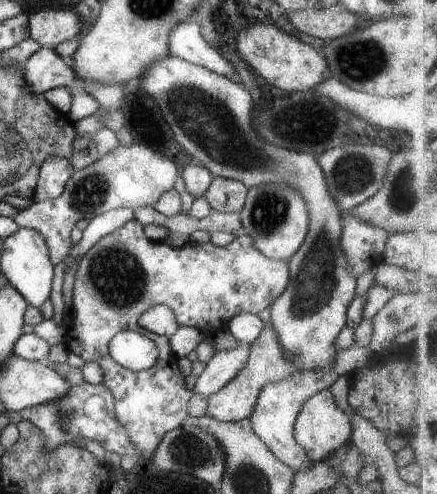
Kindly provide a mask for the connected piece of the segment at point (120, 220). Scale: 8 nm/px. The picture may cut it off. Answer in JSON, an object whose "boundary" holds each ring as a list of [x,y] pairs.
{"boundary":[[[128,207],[112,209],[87,220],[87,226],[83,228],[81,239],[69,250],[70,258],[79,260],[97,240],[110,234],[113,230],[124,226],[129,220],[134,219],[134,210]]]}

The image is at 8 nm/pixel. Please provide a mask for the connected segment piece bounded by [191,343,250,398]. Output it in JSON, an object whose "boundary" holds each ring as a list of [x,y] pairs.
{"boundary":[[[239,343],[233,349],[215,351],[205,363],[203,372],[197,376],[197,382],[191,392],[207,398],[228,384],[245,367],[250,354],[247,343]]]}

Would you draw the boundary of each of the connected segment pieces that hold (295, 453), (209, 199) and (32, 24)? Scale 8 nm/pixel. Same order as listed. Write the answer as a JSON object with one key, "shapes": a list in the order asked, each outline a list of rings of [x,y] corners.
{"shapes":[[[[354,343],[347,350],[338,350],[333,356],[329,367],[312,370],[301,370],[285,381],[275,382],[266,385],[260,396],[257,398],[253,413],[249,422],[252,432],[267,446],[267,449],[281,462],[295,473],[305,472],[311,467],[312,461],[308,458],[305,450],[297,444],[293,435],[293,424],[297,414],[300,412],[303,402],[306,402],[312,395],[329,387],[340,375],[350,377],[352,372],[362,368],[371,352],[367,347],[359,347]]],[[[214,177],[202,195],[210,209],[219,213],[239,213],[244,206],[248,186],[238,181]]],[[[45,6],[28,15],[29,37],[41,47],[54,48],[61,42],[75,39],[81,30],[83,20],[72,8],[57,8],[57,6]]]]}

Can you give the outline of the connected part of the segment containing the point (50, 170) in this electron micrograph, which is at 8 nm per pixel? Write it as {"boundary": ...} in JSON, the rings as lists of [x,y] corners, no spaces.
{"boundary":[[[48,157],[39,168],[36,190],[31,202],[55,199],[60,196],[66,180],[69,179],[72,172],[66,159]]]}

